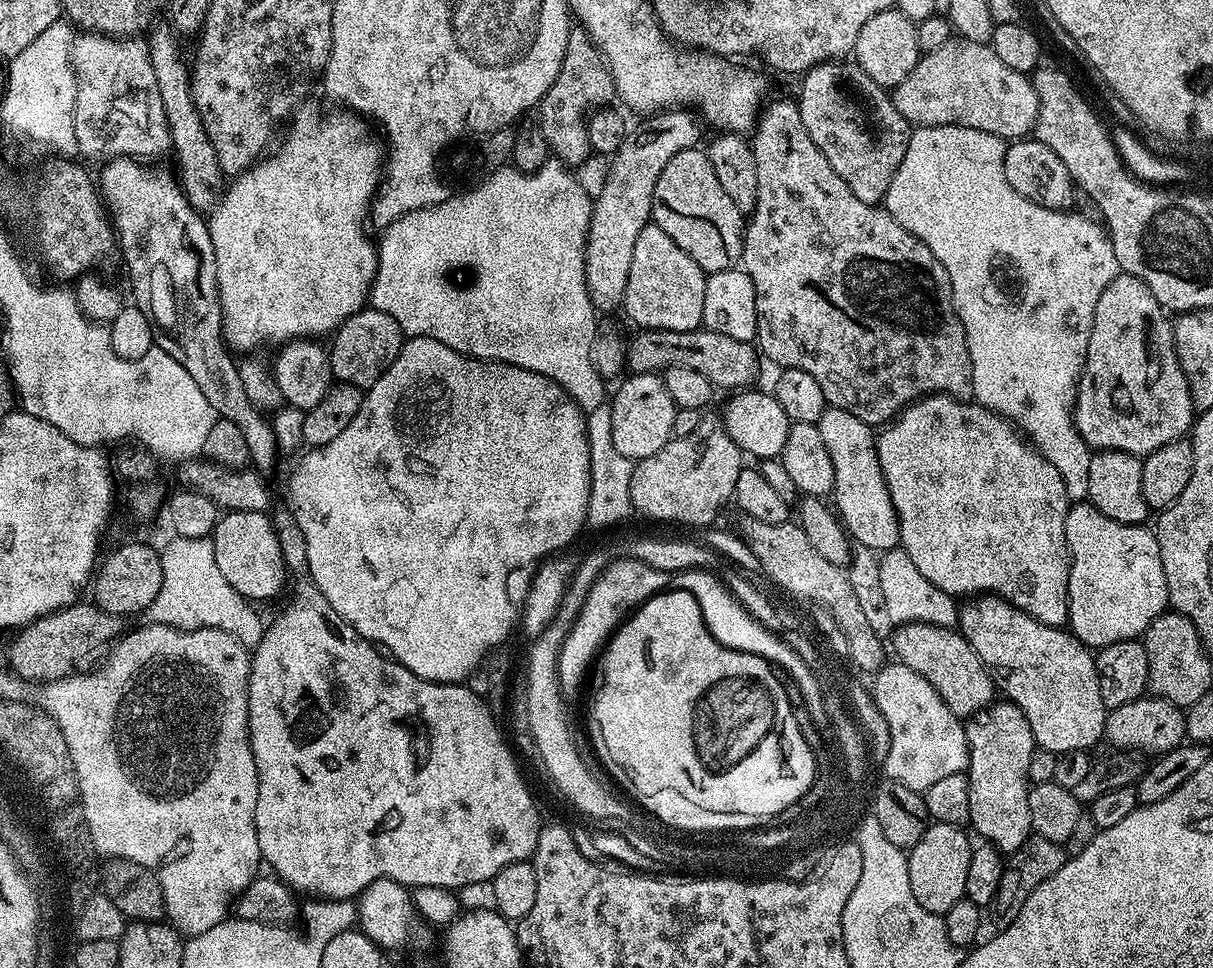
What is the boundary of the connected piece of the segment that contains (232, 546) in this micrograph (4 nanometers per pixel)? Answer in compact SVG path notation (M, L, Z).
M250 510L225 511L217 519L210 539L218 570L222 570L226 582L230 582L230 586L234 586L234 590L238 590L238 594L242 594L245 600L268 600L283 590L286 561L278 542L278 534L265 513Z

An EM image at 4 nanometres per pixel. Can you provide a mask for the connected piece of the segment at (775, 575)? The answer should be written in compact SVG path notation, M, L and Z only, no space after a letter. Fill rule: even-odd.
M741 515L739 519L739 539L744 541L748 552L752 551L752 556L760 563L761 570L769 576L768 580L777 589L785 588L789 592L787 593L789 597L797 596L797 601L809 600L812 604L821 604L825 608L823 611L832 616L834 623L846 636L851 663L857 669L860 667L862 671L869 674L879 672L886 663L884 657L886 644L866 619L850 584L847 571L834 566L834 562L826 562L826 558L822 558L822 554L818 554L818 550L810 546L810 541L806 539L806 534L801 530L799 523L767 524L758 522L758 518L750 518L746 515ZM790 558L795 558L794 566L790 566Z

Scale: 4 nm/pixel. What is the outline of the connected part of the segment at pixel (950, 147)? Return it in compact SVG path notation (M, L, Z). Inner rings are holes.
M943 124L925 128L917 127L908 137L902 166L898 166L890 182L890 190L885 194L882 204L904 229L914 234L914 238L926 242L934 258L938 258L938 262L946 266L946 274L950 278L952 287L954 310L962 322L966 334L966 346L970 350L972 394L975 403L980 404L983 408L989 408L990 411L996 412L1015 425L1027 437L1032 447L1050 461L1054 470L1062 474L1062 482L1068 491L1069 501L1084 502L1088 500L1090 490L1090 458L1093 449L1089 448L1087 442L1078 434L1076 420L1072 417L1072 409L1076 406L1076 386L1080 383L1080 372L1084 368L1084 355L1090 342L1090 330L1094 326L1094 306L1098 306L1098 298L1102 298L1102 290L1106 290L1106 286L1110 286L1112 279L1120 272L1120 263L1114 254L1112 240L1103 223L1095 219L1092 221L1088 216L1075 216L1075 211L1072 210L1053 210L1038 206L1030 202L1030 198L1022 198L1022 194L1018 194L1018 190L1014 190L1010 182L1006 182L1004 159L1007 149L1008 144L1002 138L966 126Z

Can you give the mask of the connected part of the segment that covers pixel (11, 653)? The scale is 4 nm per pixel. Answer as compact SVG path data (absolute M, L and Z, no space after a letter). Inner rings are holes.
M95 602L87 603L67 604L65 608L23 625L8 644L7 667L18 668L26 676L64 672L73 660L80 661L92 653L93 648L99 647L108 636L121 635L121 617L102 610Z

